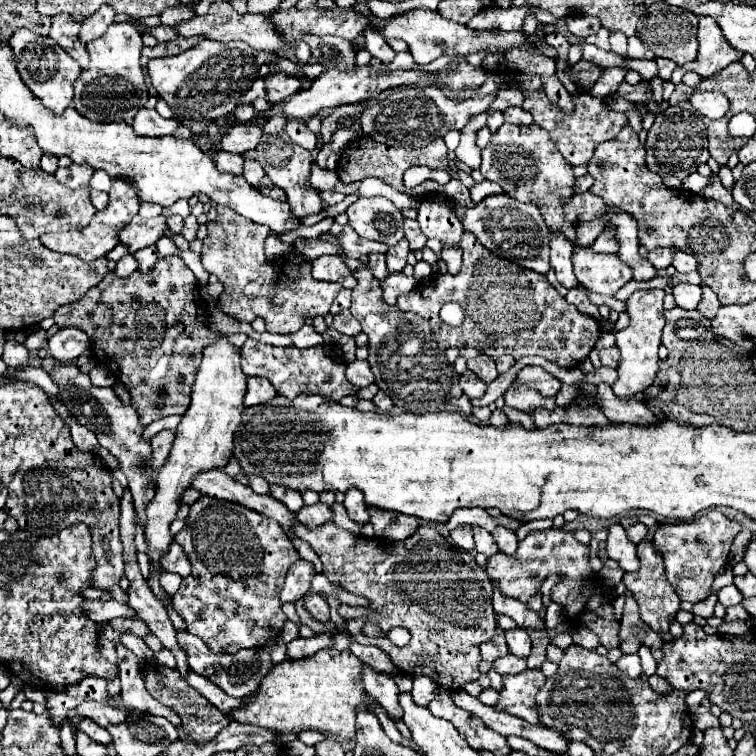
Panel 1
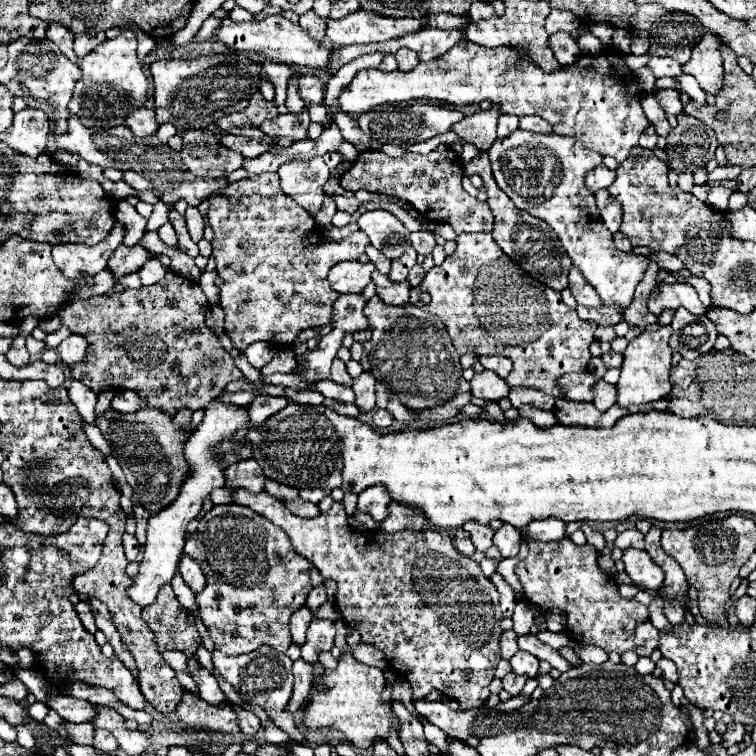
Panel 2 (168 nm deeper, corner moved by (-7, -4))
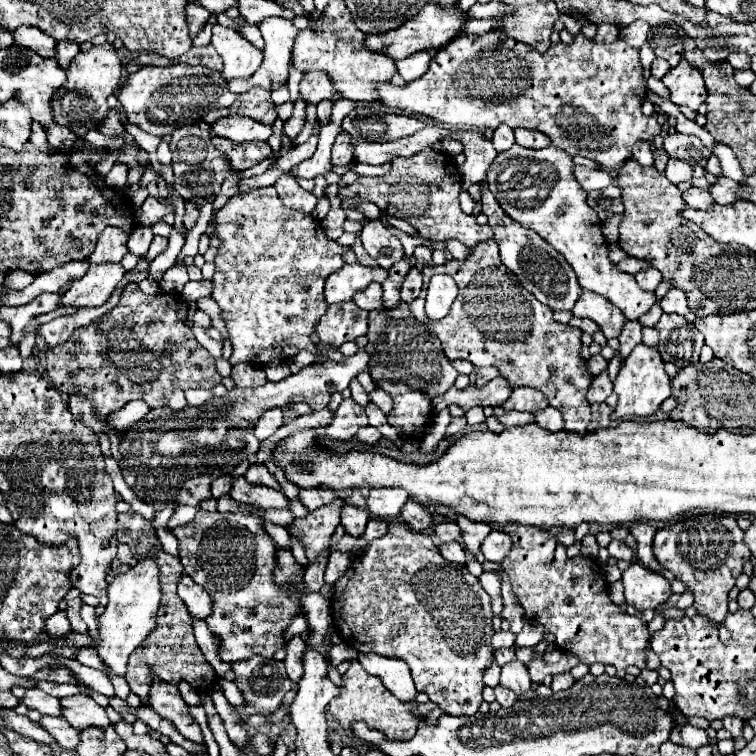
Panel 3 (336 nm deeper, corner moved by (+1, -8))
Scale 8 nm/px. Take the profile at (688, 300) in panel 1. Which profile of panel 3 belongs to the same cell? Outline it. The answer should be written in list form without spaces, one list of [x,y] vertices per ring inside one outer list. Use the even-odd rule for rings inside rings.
[[[672,288],[662,300],[660,300],[660,308],[664,312],[674,312],[674,314],[682,314],[688,322],[694,322],[696,316],[690,312],[688,308],[688,300],[684,296],[684,292],[680,292],[678,288]]]

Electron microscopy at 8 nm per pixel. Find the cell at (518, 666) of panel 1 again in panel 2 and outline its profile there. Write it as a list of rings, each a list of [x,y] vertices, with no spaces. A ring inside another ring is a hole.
[[[510,672],[510,674],[506,674],[506,676],[502,678],[504,690],[506,690],[510,696],[518,696],[518,694],[522,692],[522,688],[524,688],[526,682],[528,682],[526,676],[516,676],[514,672]]]

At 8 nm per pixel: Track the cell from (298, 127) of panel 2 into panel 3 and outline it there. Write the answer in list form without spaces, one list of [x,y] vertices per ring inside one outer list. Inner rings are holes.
[[[226,116],[212,124],[216,136],[224,136],[232,142],[244,144],[244,142],[258,142],[268,140],[272,136],[272,124],[260,124],[252,118],[244,116]]]

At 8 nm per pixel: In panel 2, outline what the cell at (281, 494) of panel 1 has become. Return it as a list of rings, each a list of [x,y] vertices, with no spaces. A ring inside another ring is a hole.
[[[266,478],[264,490],[266,490],[270,496],[278,498],[278,500],[288,500],[288,498],[296,498],[296,496],[298,496],[298,490],[296,490],[294,486],[288,486],[288,484],[270,480],[270,478]]]

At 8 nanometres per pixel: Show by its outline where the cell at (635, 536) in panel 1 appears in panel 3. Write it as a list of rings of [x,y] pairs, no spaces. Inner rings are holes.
[[[612,540],[610,544],[608,544],[608,552],[610,552],[610,556],[614,556],[616,560],[626,560],[626,562],[630,562],[634,556],[632,556],[632,548],[630,546],[626,546],[624,542],[620,542],[620,540]]]

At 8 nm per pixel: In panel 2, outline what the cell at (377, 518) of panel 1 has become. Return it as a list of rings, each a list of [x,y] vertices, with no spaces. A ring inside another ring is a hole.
[[[392,502],[390,504],[390,514],[388,518],[382,522],[382,530],[384,532],[400,532],[404,528],[412,528],[412,530],[422,530],[426,526],[426,516],[420,508],[412,508],[406,504],[398,504]]]

